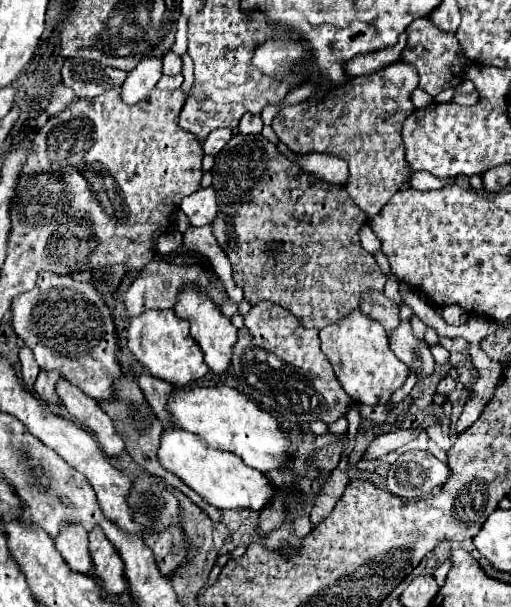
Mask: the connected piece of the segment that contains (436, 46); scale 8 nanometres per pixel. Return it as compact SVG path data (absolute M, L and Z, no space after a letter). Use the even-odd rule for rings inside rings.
M422 16L406 28L406 34L408 34L408 42L406 42L406 48L404 48L400 60L406 64L412 64L416 68L418 78L420 78L418 86L422 90L436 96L440 90L456 86L464 80L464 70L462 70L464 66L460 62L462 48L460 48L460 42L456 40L454 32L444 32L432 22L430 16Z

